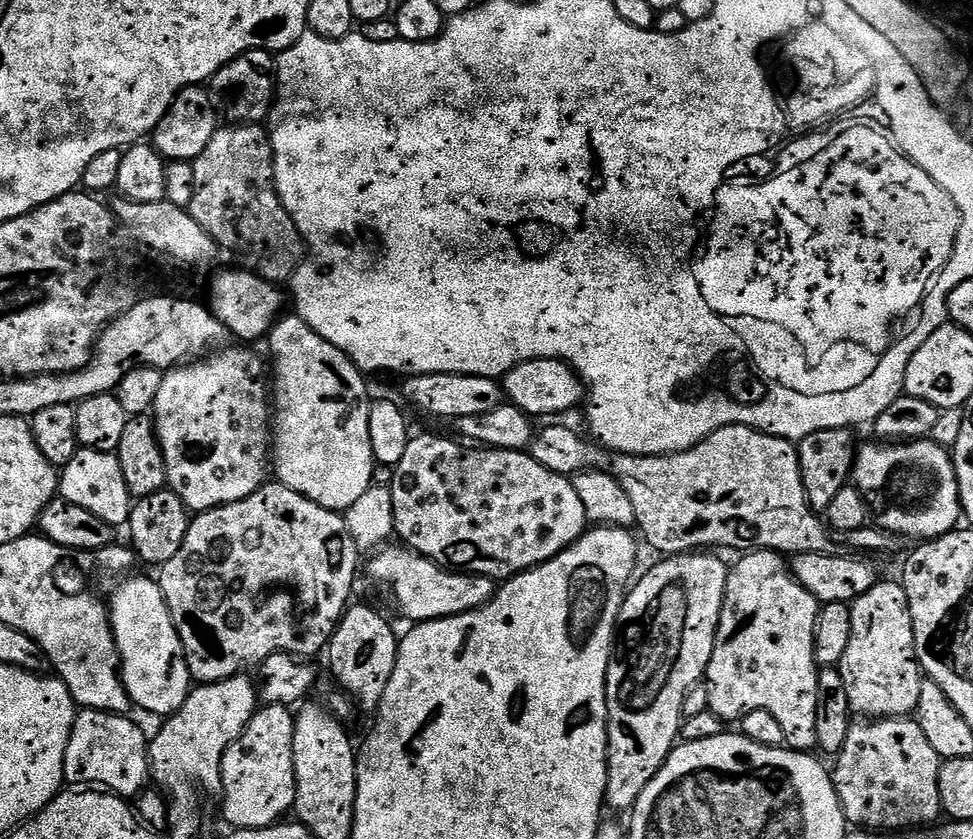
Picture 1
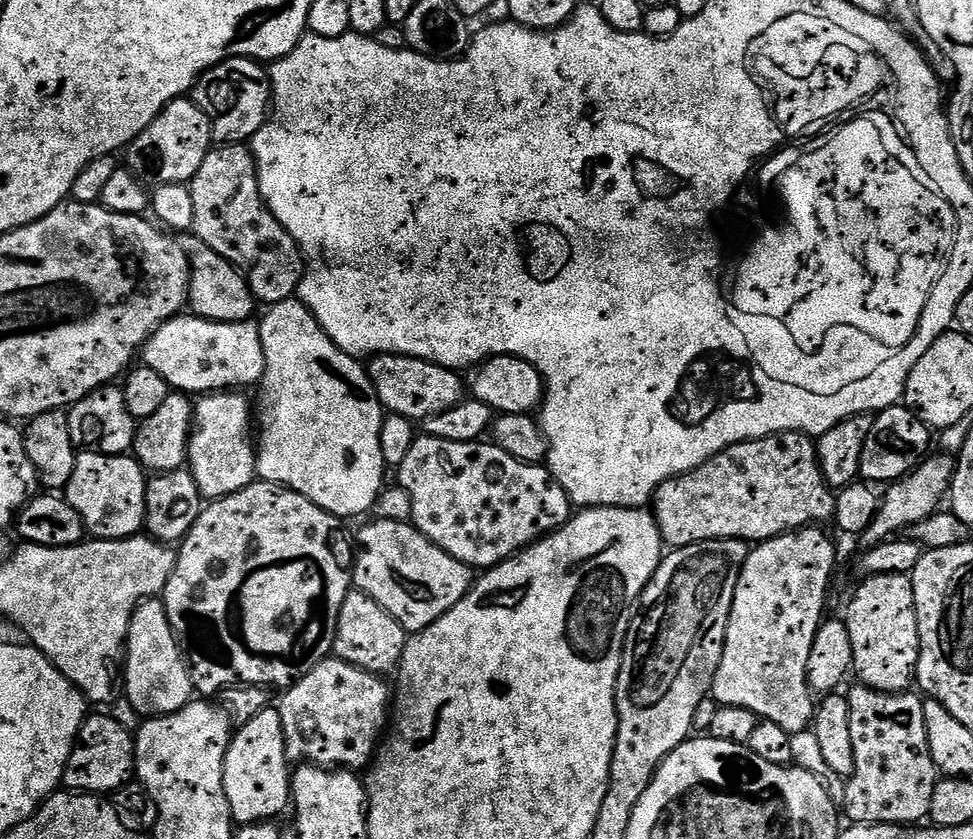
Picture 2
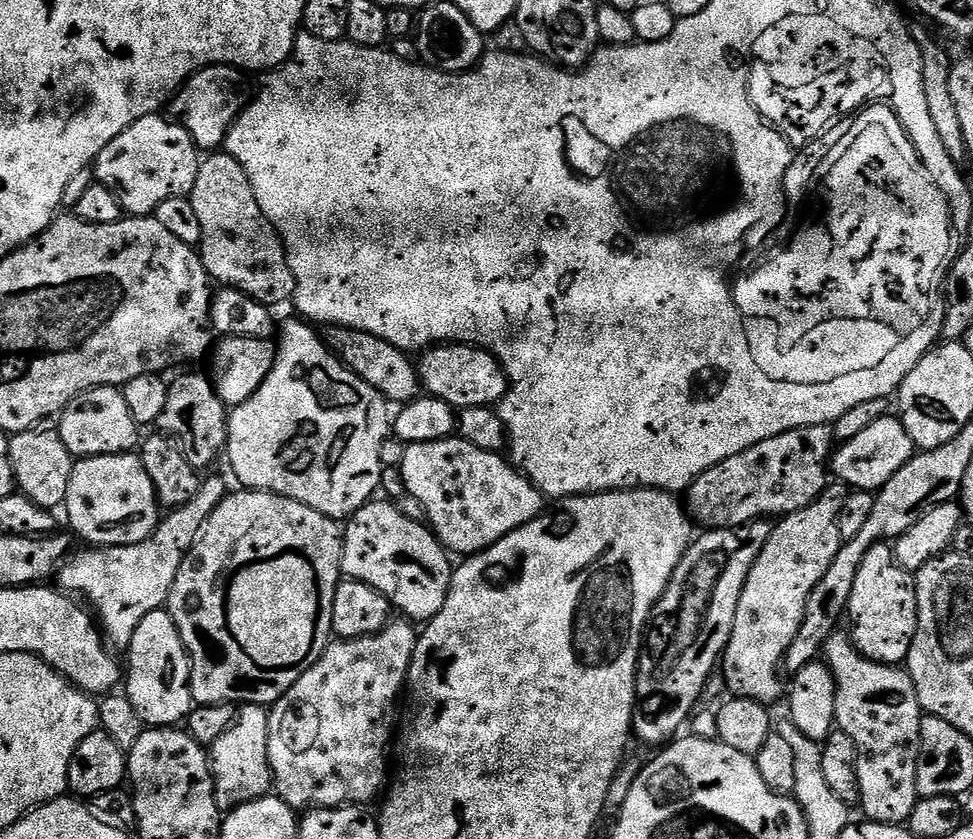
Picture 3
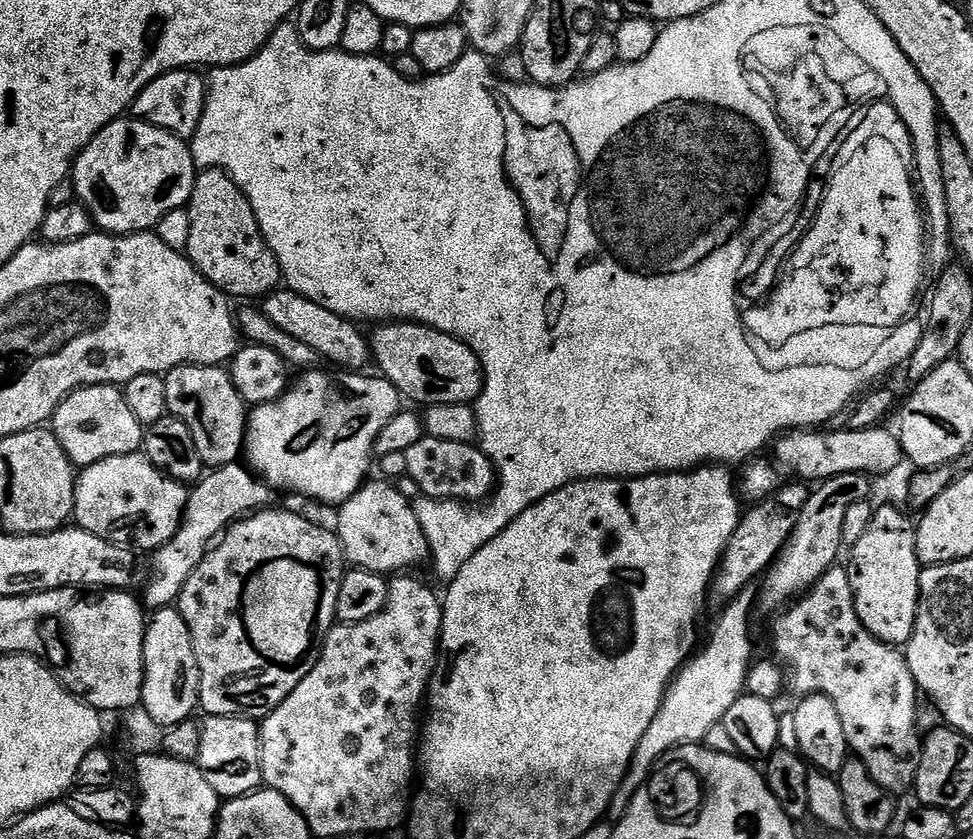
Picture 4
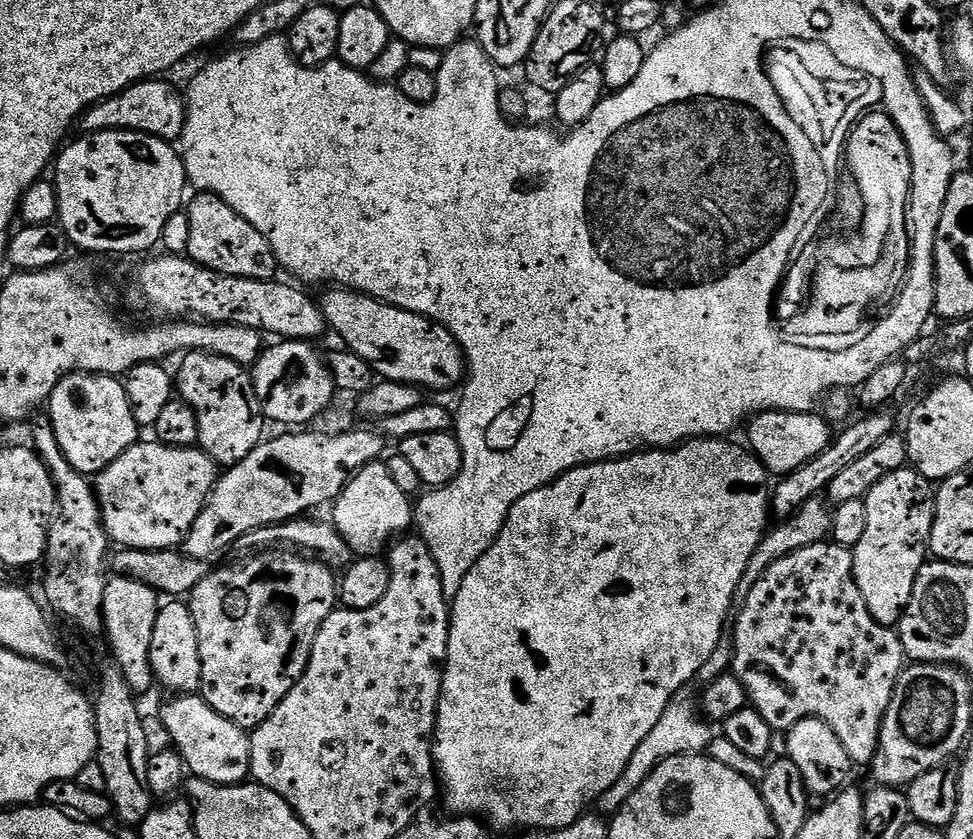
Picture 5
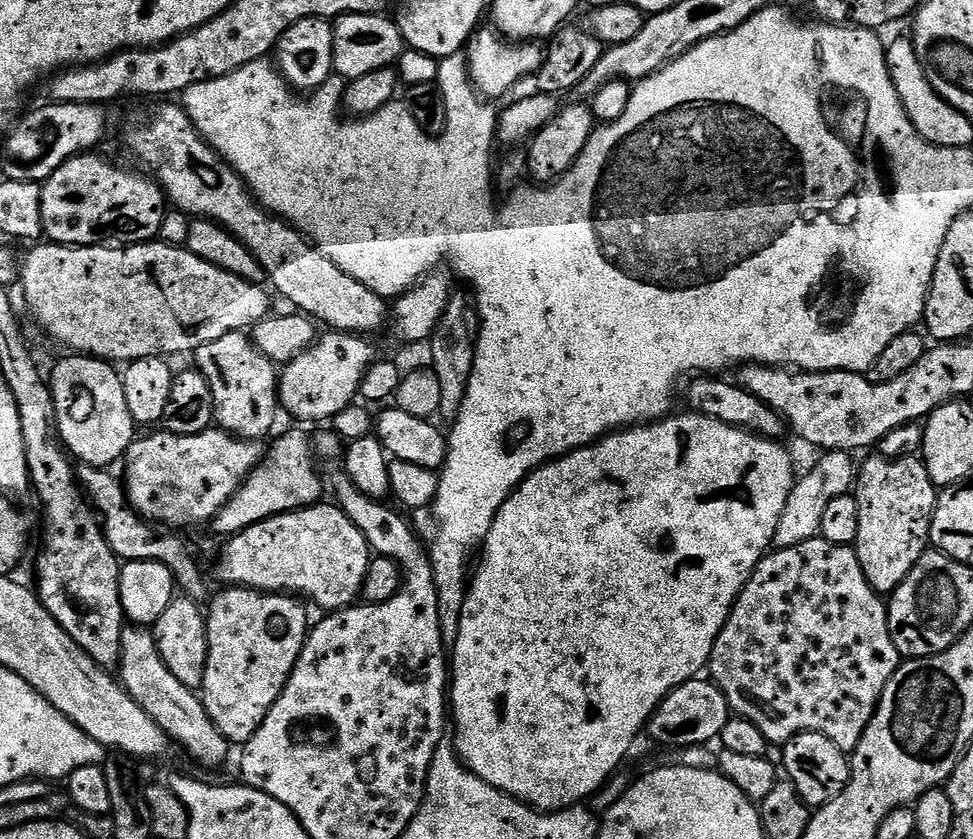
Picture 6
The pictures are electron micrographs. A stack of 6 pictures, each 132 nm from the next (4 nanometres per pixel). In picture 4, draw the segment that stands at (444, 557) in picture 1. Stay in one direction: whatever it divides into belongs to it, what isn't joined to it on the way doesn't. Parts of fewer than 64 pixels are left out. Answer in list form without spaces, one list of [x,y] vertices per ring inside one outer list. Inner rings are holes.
[[[430,435],[414,442],[406,452],[409,481],[413,480],[421,488],[425,497],[437,502],[462,500],[465,502],[483,502],[492,495],[497,481],[492,461],[479,447],[472,444],[446,442]]]

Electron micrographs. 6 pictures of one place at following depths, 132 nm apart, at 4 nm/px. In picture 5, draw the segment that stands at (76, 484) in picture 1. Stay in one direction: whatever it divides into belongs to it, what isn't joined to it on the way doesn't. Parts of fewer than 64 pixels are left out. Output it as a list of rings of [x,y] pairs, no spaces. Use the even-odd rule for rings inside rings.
[[[137,442],[129,446],[110,466],[106,466],[95,477],[94,487],[100,500],[100,512],[104,515],[104,528],[109,537],[124,548],[142,550],[179,549],[190,534],[198,514],[208,501],[218,479],[218,465],[199,446],[172,448],[169,444]]]

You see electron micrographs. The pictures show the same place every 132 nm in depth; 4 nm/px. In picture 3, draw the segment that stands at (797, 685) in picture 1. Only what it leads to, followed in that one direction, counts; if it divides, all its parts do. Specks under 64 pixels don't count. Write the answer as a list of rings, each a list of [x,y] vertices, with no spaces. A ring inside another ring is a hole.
[[[839,482],[829,483],[820,499],[815,500],[797,512],[783,517],[773,527],[766,546],[762,546],[762,554],[756,556],[754,566],[746,578],[746,586],[742,590],[742,598],[738,598],[738,610],[734,618],[734,630],[730,634],[730,642],[722,657],[724,680],[733,697],[741,696],[747,700],[756,700],[759,704],[775,705],[776,699],[783,697],[786,684],[780,681],[784,655],[790,650],[798,630],[802,626],[802,618],[806,614],[806,602],[810,602],[810,594],[814,586],[830,570],[834,558],[841,546],[838,518],[842,514],[842,506],[846,506],[849,487]]]

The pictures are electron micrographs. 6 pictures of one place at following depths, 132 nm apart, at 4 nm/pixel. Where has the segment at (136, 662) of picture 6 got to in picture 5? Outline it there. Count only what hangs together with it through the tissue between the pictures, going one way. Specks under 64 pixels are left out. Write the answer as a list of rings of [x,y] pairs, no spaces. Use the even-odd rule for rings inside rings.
[[[180,694],[160,712],[160,720],[173,740],[175,751],[184,760],[184,767],[195,779],[215,784],[243,784],[252,770],[252,741],[249,733],[222,718],[200,694]]]

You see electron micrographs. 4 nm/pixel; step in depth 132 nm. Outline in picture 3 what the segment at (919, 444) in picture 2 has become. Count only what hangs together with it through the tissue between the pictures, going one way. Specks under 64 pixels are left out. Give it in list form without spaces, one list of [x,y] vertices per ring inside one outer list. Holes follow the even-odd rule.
[[[889,414],[866,426],[862,434],[843,441],[830,457],[830,472],[849,489],[875,493],[886,486],[886,482],[890,482],[890,478],[894,478],[894,474],[898,474],[898,470],[902,470],[913,455],[914,445],[906,426],[895,415]]]

